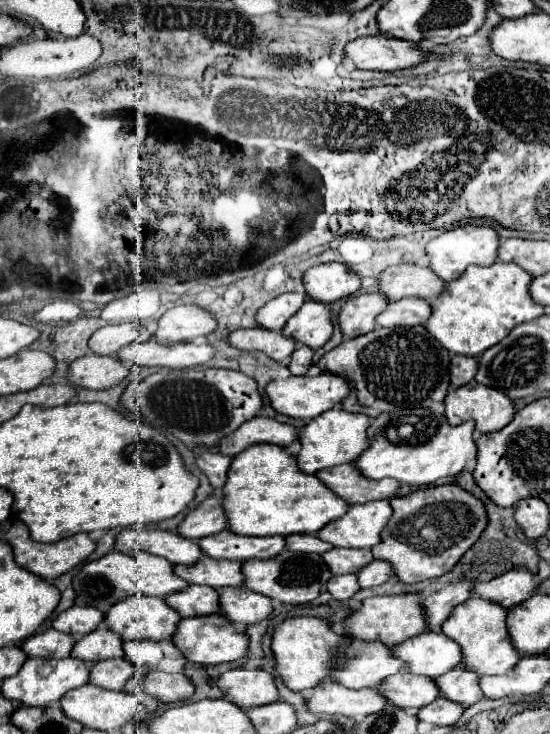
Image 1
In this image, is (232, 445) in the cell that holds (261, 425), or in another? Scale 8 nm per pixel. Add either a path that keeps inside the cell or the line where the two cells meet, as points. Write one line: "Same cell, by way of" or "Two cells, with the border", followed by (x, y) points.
Same cell, by way of (247, 432)

